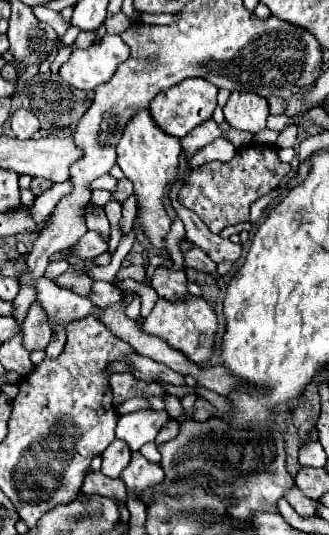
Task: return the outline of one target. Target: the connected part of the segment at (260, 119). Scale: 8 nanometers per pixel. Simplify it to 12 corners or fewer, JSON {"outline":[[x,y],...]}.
{"outline":[[234,91],[224,105],[230,127],[266,129],[268,101],[256,93]]}

